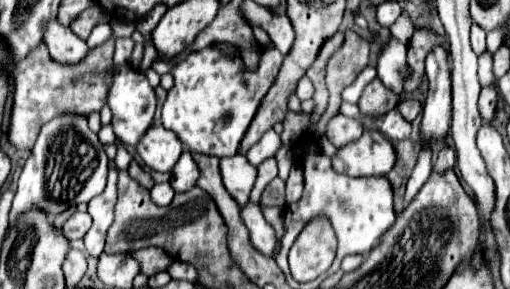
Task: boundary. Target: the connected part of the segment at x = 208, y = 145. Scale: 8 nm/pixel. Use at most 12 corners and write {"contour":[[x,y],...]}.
{"contour":[[213,46],[177,66],[163,126],[191,152],[235,156],[281,68],[245,72]]}

